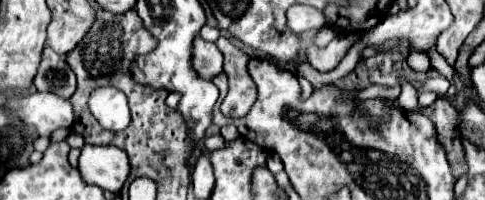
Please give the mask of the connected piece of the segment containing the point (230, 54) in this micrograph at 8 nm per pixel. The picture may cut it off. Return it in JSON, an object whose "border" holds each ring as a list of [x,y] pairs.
{"border":[[[217,38],[217,48],[225,56],[223,72],[228,78],[228,92],[220,109],[225,116],[241,118],[245,116],[257,99],[257,88],[247,74],[247,54],[231,44],[229,38]]]}

